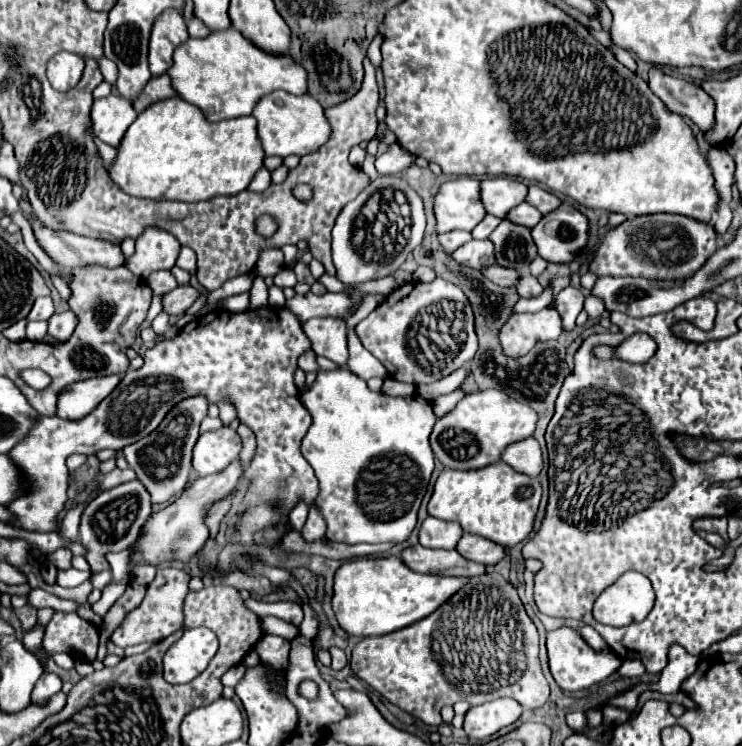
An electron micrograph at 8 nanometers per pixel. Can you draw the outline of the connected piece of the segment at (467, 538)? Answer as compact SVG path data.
M464 534L456 546L456 550L468 558L468 560L474 560L474 562L480 562L480 564L498 564L506 552L504 552L504 546L492 542L492 540L486 540L482 536L474 536L474 534Z

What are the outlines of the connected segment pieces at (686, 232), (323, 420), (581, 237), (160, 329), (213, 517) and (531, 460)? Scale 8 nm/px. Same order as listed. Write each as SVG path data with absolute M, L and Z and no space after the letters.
M680 214L636 216L606 234L590 264L590 272L598 276L644 276L652 280L688 278L716 252L716 240L718 232L708 222Z
M348 368L320 370L308 390L302 392L302 402L314 418L302 440L302 456L314 468L320 482L316 504L328 524L326 538L346 544L404 542L416 526L416 514L434 470L434 452L428 442L436 422L432 404L418 394L392 398L382 392L372 392Z
M570 204L544 216L532 230L538 254L556 264L568 264L588 244L588 218Z
M160 312L154 318L152 328L156 334L164 334L164 338L172 338L172 334L178 334L178 328L174 324L170 324L170 316L166 312Z
M237 489L227 498L215 502L209 509L205 524L210 529L210 540L214 540L219 530L220 523L224 516L231 508L232 499L236 494Z
M526 438L524 442L516 442L504 450L506 464L510 464L514 470L520 470L528 476L538 476L542 472L542 450L540 444L534 438Z

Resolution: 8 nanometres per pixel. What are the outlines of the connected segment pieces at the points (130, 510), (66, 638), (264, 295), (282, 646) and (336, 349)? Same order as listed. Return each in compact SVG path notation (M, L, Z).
M130 480L116 488L104 490L96 500L88 504L80 522L80 542L88 548L86 560L90 564L90 576L102 570L110 570L110 564L104 558L104 554L126 550L132 542L136 542L138 532L150 514L150 494L140 480Z
M55 612L51 624L46 626L44 650L48 654L80 654L84 660L92 662L98 650L98 626L94 630L94 624L78 614Z
M262 276L254 278L254 286L250 290L250 308L262 308L268 304L268 288Z
M264 634L260 638L260 642L256 642L254 646L256 654L260 656L262 662L274 666L274 670L282 672L288 666L288 652L290 652L290 642L280 638L280 636L270 636Z
M312 318L302 324L304 332L312 340L312 350L320 356L330 358L338 366L348 362L348 340L346 322L336 318Z

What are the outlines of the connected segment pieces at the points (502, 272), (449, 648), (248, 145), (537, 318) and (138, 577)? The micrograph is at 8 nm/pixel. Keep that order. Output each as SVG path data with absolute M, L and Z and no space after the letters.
M498 264L488 266L488 270L484 270L484 276L492 282L496 282L498 286L514 286L520 280L520 272L512 270L512 268L502 268Z
M492 572L468 580L466 590L468 594L458 592L444 606L440 606L440 610L408 628L360 640L352 650L352 672L378 690L386 700L432 726L440 726L440 708L458 700L466 700L476 706L508 696L524 708L540 708L548 700L550 688L540 670L536 626L528 618L516 588L500 574Z
M182 98L160 100L132 122L124 142L118 146L118 158L110 168L112 180L130 196L152 200L202 202L214 196L234 196L252 182L254 174L264 166L264 150L256 130L254 116L242 116L224 122L208 122L204 114Z
M550 306L536 314L514 314L500 332L500 344L508 356L524 356L536 342L556 340L560 332L560 314Z
M140 565L135 567L130 576L135 582L142 585L149 585L156 576L157 569L150 565Z

